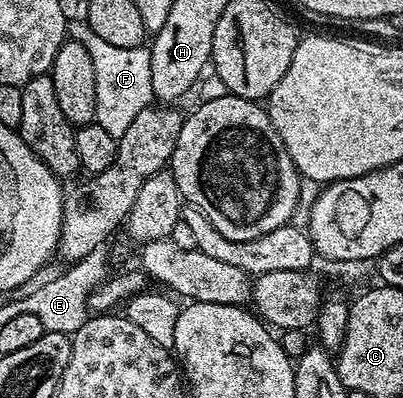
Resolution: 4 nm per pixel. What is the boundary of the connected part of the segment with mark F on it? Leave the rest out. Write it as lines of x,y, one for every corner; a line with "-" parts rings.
85,21
72,22
69,35
85,45
85,49
89,49
89,57
93,61
93,73
97,77
97,113
94,123
113,133
113,137
119,140
125,129
133,125
133,117
137,117
141,109
152,106
153,73
150,58
146,54
137,53
136,49
117,49
109,45
109,41
97,37
97,33
93,33
93,29

